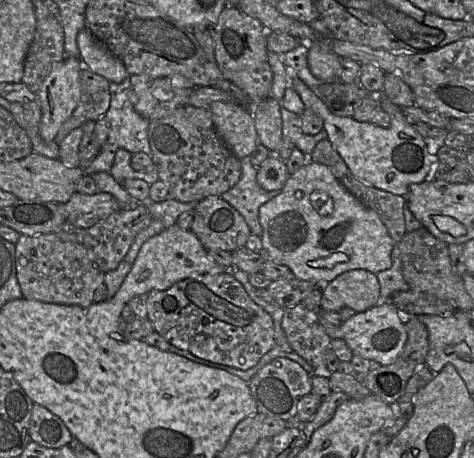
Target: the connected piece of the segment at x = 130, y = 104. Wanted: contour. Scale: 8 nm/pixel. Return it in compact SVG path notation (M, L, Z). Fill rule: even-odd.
M129 78L122 83L110 82L109 90L111 95L110 106L104 116L109 122L109 134L92 163L85 169L86 174L90 175L96 172L109 172L118 149L125 149L132 154L143 152L152 158L152 150L148 138L150 121L140 115L134 108L136 95Z

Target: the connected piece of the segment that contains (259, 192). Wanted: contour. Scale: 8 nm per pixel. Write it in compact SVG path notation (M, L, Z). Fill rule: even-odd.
M244 157L240 161L240 179L220 197L243 216L252 234L261 236L262 226L259 221L259 208L276 197L281 190L266 191L263 189L257 182L257 168L250 162L250 157Z

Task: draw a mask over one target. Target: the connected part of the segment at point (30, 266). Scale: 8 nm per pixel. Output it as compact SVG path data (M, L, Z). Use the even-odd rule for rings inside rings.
M55 233L34 236L21 234L15 244L15 265L22 297L43 302L88 307L94 303L94 292L104 282L105 273L92 260L82 243L60 239Z

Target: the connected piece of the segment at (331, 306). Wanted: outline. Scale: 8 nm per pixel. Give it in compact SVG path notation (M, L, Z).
M349 270L329 281L322 290L320 308L338 312L341 308L351 308L355 312L365 311L381 302L380 287L375 274L363 270Z

